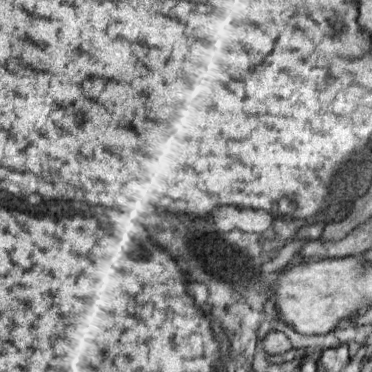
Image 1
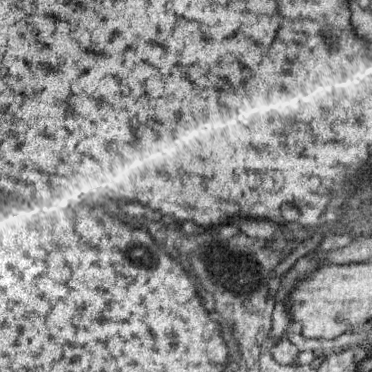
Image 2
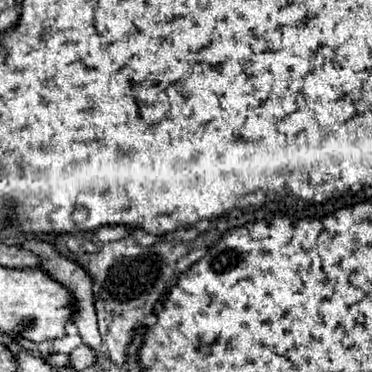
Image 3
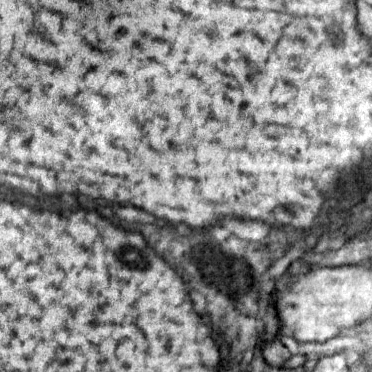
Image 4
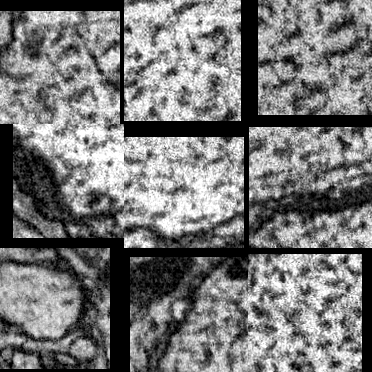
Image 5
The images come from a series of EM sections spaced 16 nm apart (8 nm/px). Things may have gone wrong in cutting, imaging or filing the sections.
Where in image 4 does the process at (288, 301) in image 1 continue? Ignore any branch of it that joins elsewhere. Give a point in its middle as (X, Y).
(327, 301)

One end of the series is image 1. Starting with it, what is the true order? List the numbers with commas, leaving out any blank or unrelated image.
1, 5, 4, 2, 3

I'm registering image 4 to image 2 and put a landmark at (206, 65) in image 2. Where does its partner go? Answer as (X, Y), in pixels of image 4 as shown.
(213, 62)

